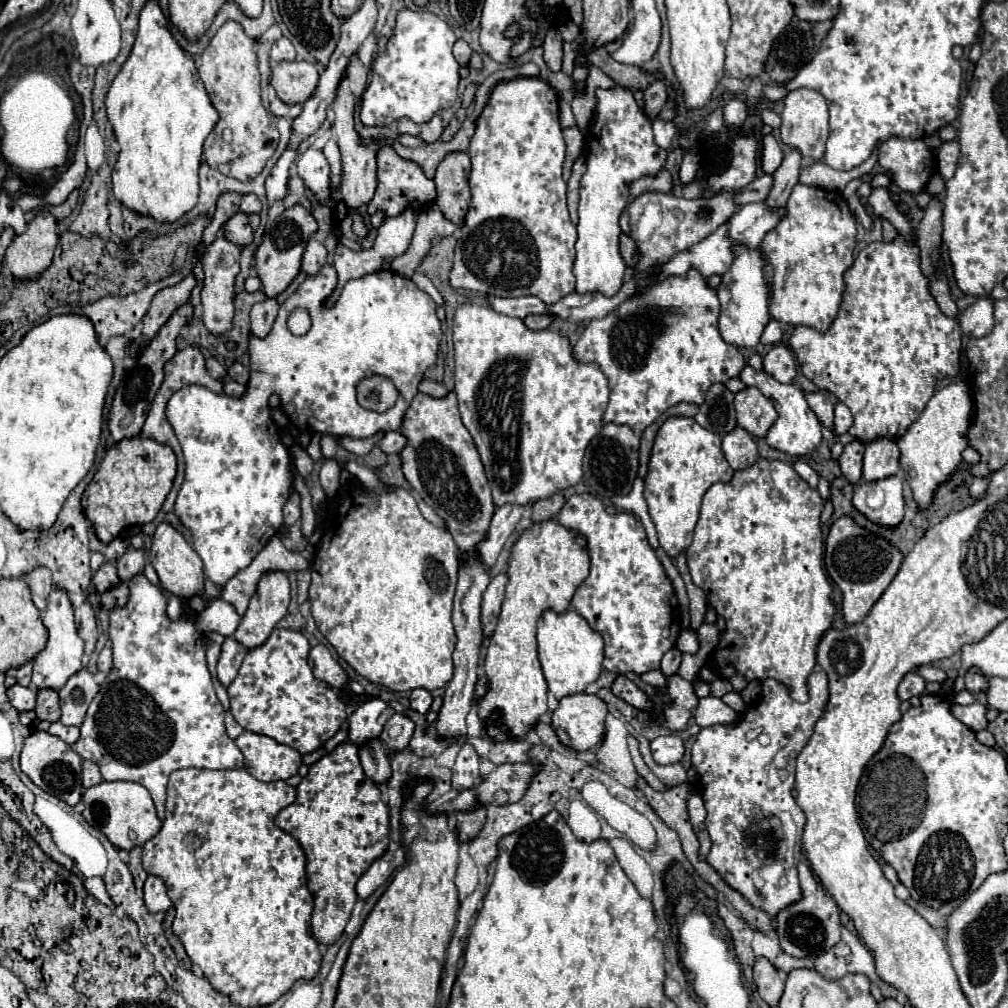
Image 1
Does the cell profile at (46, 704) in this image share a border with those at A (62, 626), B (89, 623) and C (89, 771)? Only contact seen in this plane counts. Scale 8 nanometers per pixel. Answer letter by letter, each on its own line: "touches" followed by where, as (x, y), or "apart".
A: touches (47, 687)
B: apart
C: apart

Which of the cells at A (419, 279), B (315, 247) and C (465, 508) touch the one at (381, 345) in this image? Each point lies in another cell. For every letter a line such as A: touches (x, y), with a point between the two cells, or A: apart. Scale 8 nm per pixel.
A: touches (423, 291)
B: touches (317, 272)
C: touches (405, 410)

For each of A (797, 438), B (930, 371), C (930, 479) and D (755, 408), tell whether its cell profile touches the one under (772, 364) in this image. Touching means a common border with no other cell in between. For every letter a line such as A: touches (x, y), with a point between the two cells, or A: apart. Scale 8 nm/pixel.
A: touches (774, 377)
B: touches (792, 350)
C: apart
D: apart

